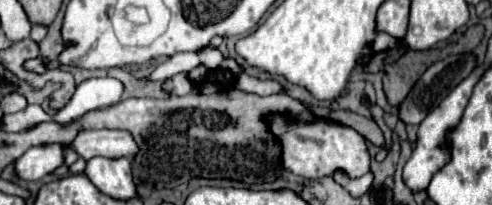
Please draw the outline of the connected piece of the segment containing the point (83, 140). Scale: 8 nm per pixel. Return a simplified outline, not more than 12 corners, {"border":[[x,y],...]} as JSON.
{"border":[[82,130],[72,148],[84,158],[134,158],[126,130]]}

